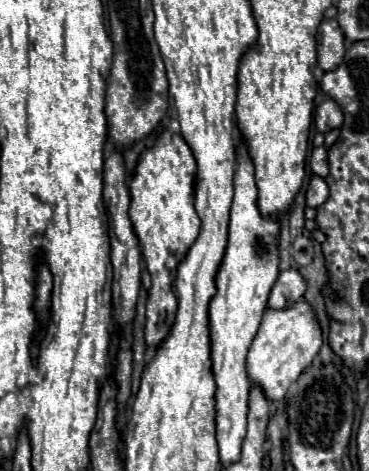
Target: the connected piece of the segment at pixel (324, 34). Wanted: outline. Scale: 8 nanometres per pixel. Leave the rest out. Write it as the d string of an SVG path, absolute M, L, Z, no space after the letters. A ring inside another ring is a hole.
M336 19L322 21L316 39L318 39L318 67L322 71L334 71L334 67L342 63L342 55L346 53L346 39Z

